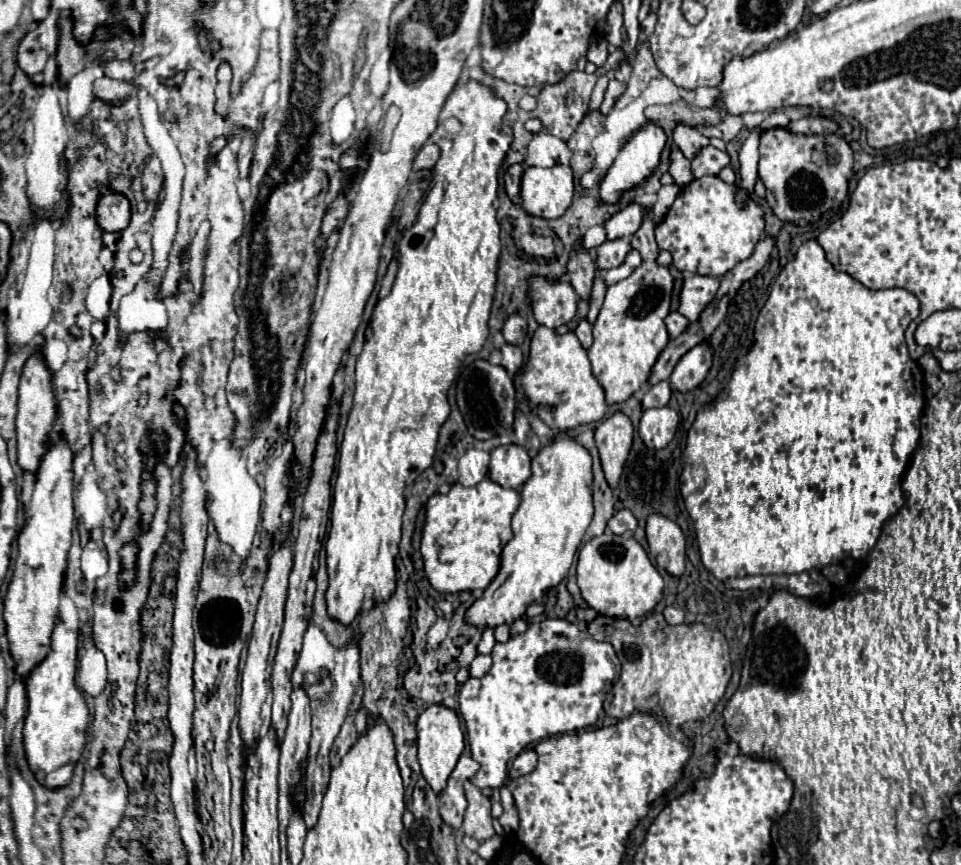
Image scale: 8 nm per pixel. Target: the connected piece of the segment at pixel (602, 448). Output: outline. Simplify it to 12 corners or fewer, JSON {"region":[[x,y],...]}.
{"region":[[624,413],[596,427],[596,447],[608,485],[620,481],[632,445]]}

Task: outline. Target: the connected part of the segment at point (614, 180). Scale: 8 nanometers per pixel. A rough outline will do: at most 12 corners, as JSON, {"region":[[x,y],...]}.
{"region":[[648,123],[620,149],[600,203],[642,185],[660,165],[666,133]]}

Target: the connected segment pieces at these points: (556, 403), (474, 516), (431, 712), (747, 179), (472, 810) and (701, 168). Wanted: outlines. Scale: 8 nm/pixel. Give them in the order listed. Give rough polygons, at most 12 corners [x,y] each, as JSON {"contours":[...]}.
{"contours":[[[540,327],[516,383],[554,431],[608,413],[572,331]],[[520,493],[430,497],[420,547],[442,595],[486,589]],[[454,709],[418,717],[418,761],[440,793],[464,751]],[[760,127],[740,151],[740,193],[744,203],[758,175]],[[464,783],[468,809],[464,833],[480,843],[496,835],[490,799]],[[706,147],[692,159],[696,179],[718,175],[730,155]]]}

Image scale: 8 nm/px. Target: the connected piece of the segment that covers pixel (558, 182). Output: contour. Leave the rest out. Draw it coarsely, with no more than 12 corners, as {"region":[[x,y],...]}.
{"region":[[570,165],[528,167],[522,207],[558,219],[572,205]]}

